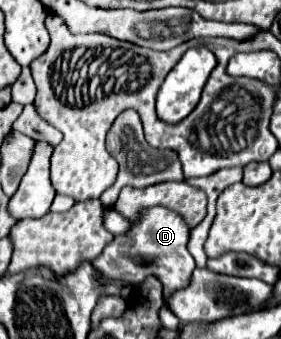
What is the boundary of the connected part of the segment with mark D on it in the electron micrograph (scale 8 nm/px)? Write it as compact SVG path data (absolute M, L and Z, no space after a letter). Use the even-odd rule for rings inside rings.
M150 207L130 223L130 229L124 235L116 235L104 247L104 251L94 259L94 267L108 279L120 279L134 285L140 285L146 277L156 277L164 285L164 295L170 295L188 283L188 275L192 275L196 267L194 257L186 247L188 239L190 229L176 211L166 207Z

